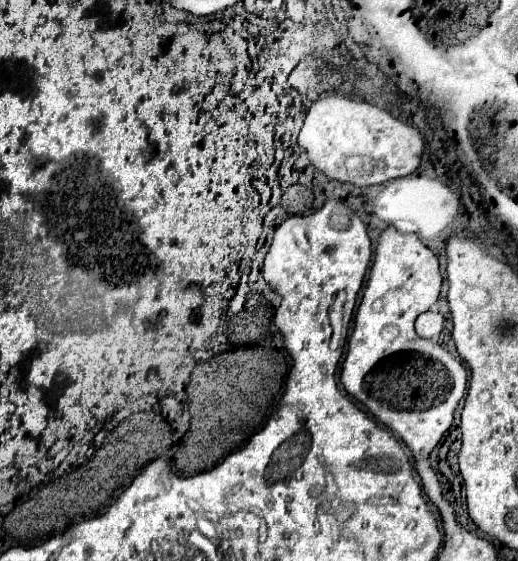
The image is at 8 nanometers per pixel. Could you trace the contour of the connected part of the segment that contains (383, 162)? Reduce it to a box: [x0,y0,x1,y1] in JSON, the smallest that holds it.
[298,94,424,186]

